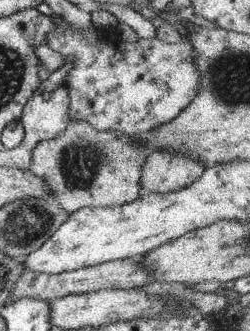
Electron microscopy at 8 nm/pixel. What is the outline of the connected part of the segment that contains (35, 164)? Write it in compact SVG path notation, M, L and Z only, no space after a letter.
M87 121L70 122L58 137L33 149L30 171L47 183L50 197L67 214L85 207L121 206L140 197L141 167L149 154L133 138L117 131L95 131Z

